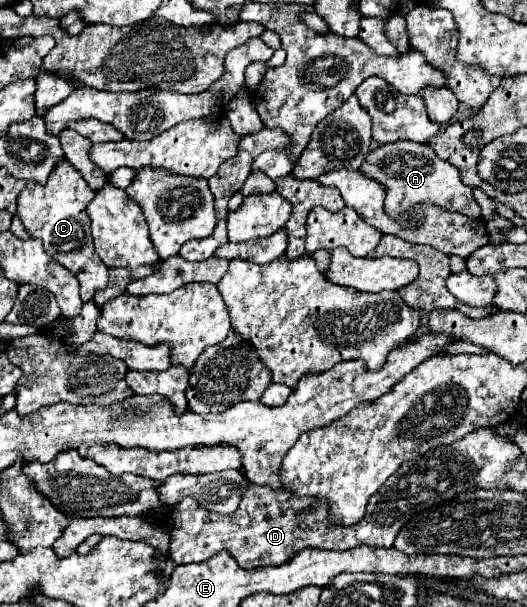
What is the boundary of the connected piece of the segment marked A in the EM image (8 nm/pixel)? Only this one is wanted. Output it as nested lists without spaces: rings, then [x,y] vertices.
[[[416,142],[382,144],[366,156],[364,164],[360,166],[360,172],[386,188],[384,212],[388,212],[388,216],[392,218],[398,218],[400,214],[412,210],[416,204],[434,204],[442,210],[456,210],[468,218],[482,218],[480,206],[472,198],[470,188],[462,184],[458,170],[452,164],[440,160],[436,152],[432,152],[432,148],[428,148],[426,144]]]

